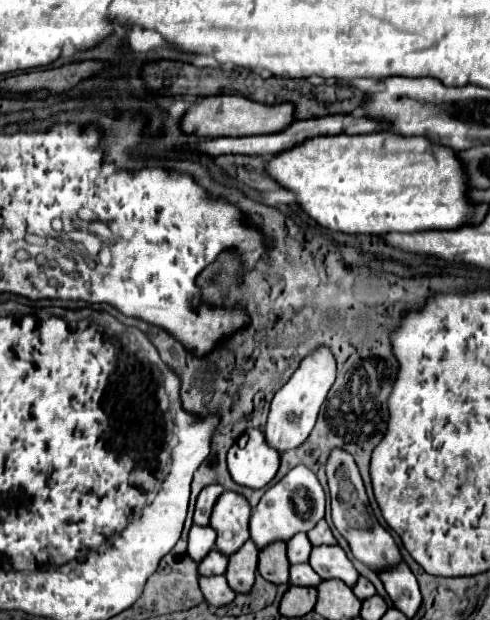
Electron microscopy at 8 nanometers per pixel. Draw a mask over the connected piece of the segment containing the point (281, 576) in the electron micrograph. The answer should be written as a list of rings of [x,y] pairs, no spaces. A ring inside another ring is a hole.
[[[273,543],[259,551],[259,573],[263,579],[281,585],[289,583],[289,561],[285,543]]]

